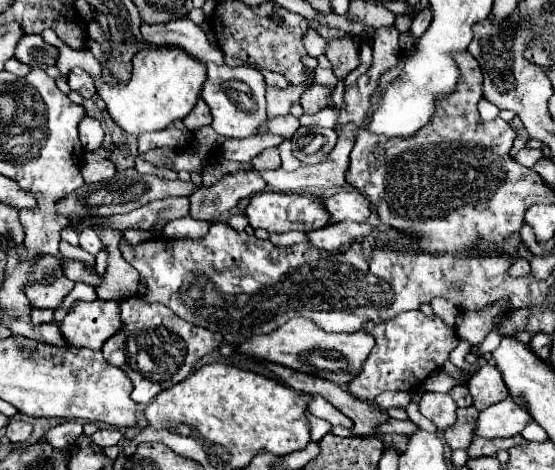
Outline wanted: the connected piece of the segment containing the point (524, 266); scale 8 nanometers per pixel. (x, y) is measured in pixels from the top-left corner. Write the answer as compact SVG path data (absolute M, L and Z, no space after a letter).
M518 258L518 260L510 266L508 274L510 274L512 278L520 278L520 276L530 274L530 262L528 262L528 260L524 260L524 258Z

